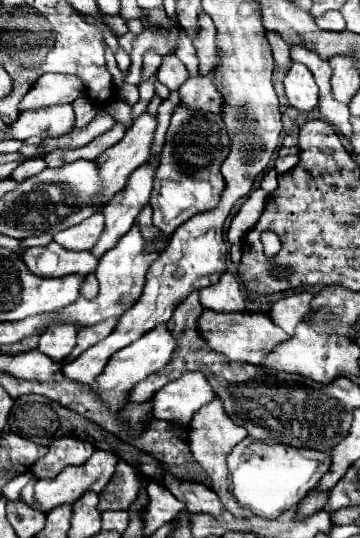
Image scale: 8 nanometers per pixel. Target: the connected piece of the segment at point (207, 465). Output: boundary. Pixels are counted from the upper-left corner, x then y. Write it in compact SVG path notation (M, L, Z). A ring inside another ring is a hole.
M215 397L209 405L203 405L195 415L193 419L189 421L189 449L195 457L195 461L209 473L211 477L211 483L213 483L213 491L221 497L221 503L227 511L231 511L235 517L251 517L253 513L249 513L249 509L241 509L241 505L237 505L237 501L233 501L233 495L229 493L229 485L227 485L227 455L231 453L231 449L243 441L247 437L247 431L241 427L241 425L235 425L223 411L223 405L221 405L221 399Z

